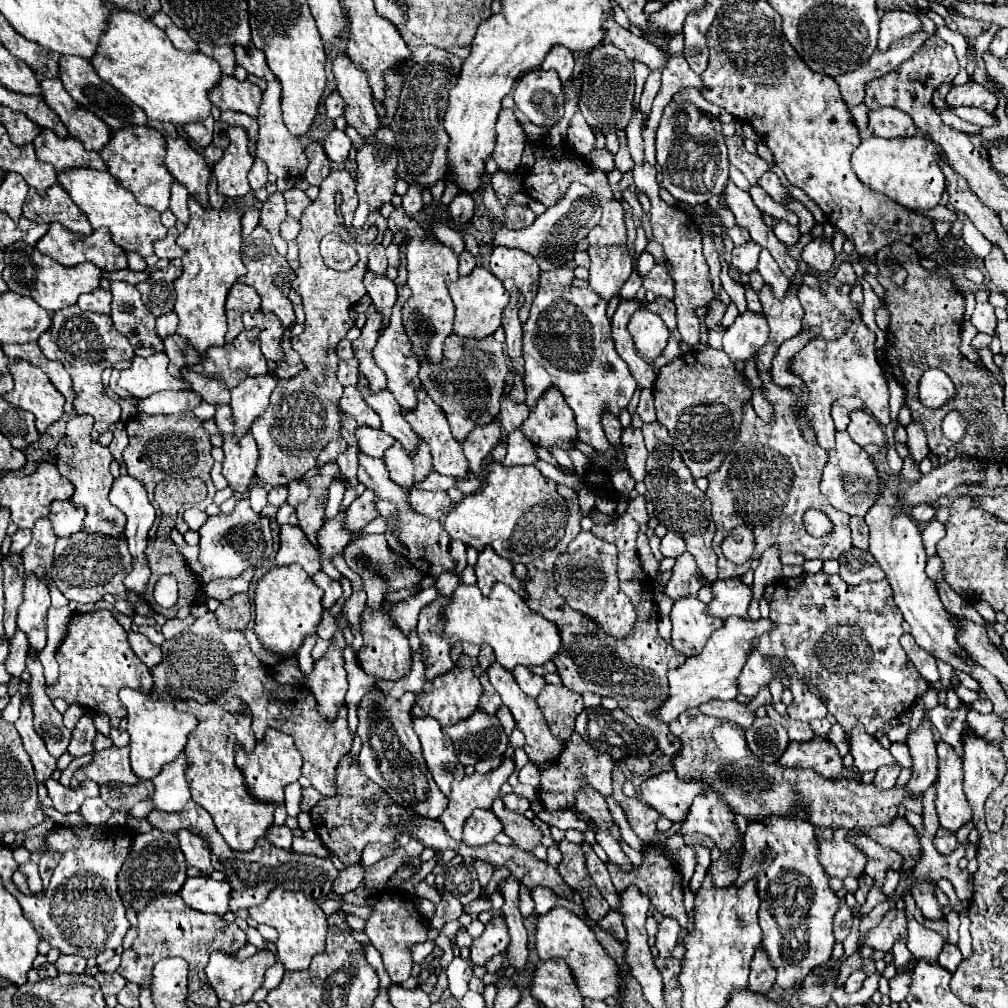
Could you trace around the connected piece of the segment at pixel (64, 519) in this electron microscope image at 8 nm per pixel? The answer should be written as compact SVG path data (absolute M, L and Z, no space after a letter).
M55 500L51 504L49 518L55 526L57 536L69 536L73 532L79 532L85 520L85 512L79 506L73 506L71 500Z

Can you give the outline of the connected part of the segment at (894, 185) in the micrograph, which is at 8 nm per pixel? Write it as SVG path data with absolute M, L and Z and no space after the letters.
M925 134L911 136L911 138L877 138L869 136L861 140L861 144L853 150L851 166L857 178L871 186L873 190L889 196L893 202L909 208L909 210L929 210L935 208L941 200L941 194L945 190L945 176L939 168L937 152L941 150L939 144L935 144Z

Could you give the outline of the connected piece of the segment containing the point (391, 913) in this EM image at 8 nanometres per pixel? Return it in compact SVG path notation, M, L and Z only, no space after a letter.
M381 894L377 898L377 902L371 906L373 914L365 920L365 934L371 940L371 944L381 952L383 964L391 982L401 984L407 982L411 977L411 969L413 960L409 952L409 944L413 942L425 942L427 940L427 932L429 932L429 918L423 916L417 906L413 904L413 900L405 898L403 894Z

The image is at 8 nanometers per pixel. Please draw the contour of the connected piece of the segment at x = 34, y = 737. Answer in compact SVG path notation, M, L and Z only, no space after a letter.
M29 704L21 706L21 716L15 722L15 728L19 730L19 734L23 738L23 746L31 756L37 782L49 780L51 772L57 768L57 758L53 758L47 752L47 748L43 744L43 738L39 738L39 734L35 732L35 728L33 728L33 710L31 710Z

